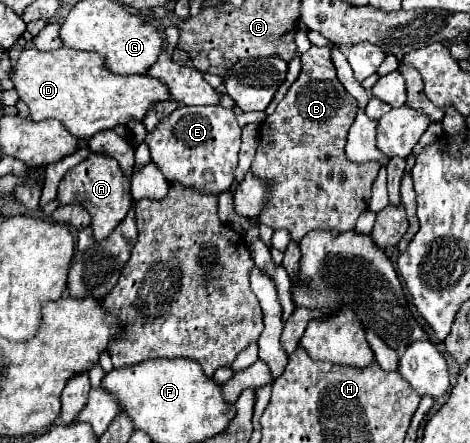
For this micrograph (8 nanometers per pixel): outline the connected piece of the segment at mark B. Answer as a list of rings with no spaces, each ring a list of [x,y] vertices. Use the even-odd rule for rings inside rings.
[[[311,46],[301,54],[303,70],[277,110],[261,124],[261,140],[251,172],[273,186],[259,222],[277,230],[285,228],[293,242],[311,230],[347,232],[355,228],[361,212],[369,208],[371,184],[379,162],[355,164],[345,156],[347,132],[357,114],[357,100],[337,80],[331,46]]]

